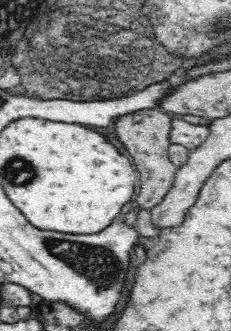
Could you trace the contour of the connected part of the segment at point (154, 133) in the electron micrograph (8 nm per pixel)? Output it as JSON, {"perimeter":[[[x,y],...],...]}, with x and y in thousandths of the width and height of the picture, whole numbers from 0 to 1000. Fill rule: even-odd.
{"perimeter":[[[580,332],[528,350],[502,350],[502,399],[519,429],[554,447],[554,465],[571,465],[580,477],[580,508],[597,520],[597,586],[589,604],[606,616],[615,634],[658,634],[658,622],[675,622],[684,610],[701,610],[701,598],[736,580],[736,562],[753,556],[753,526],[771,520],[771,495],[745,489],[727,447],[753,435],[745,429],[745,393],[753,393],[753,363],[736,356],[719,338],[693,332]]]}

